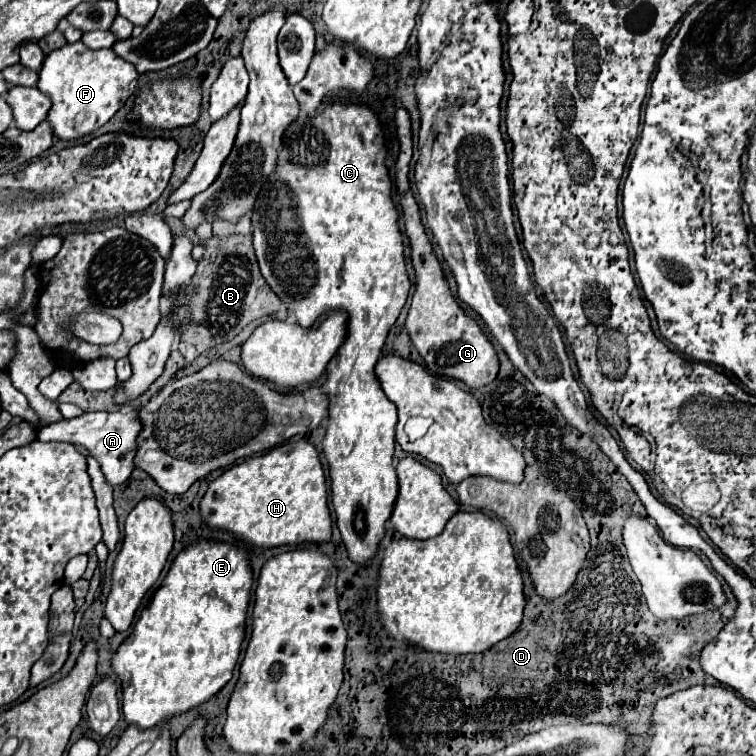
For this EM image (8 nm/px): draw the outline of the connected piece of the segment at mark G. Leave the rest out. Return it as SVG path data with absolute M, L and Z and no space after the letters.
M407 109L397 111L397 135L401 143L399 159L397 159L397 201L403 205L403 215L405 215L405 231L411 241L411 257L413 257L413 267L417 273L417 285L409 309L409 317L405 323L405 329L409 331L409 337L415 345L415 349L421 353L425 359L429 371L439 377L453 377L463 381L467 387L479 389L487 383L491 383L497 377L499 371L499 357L493 349L493 343L487 339L483 329L477 325L477 321L461 309L461 305L455 301L451 295L449 283L443 275L441 263L437 255L433 253L433 247L427 239L425 227L421 223L419 215L419 205L413 197L411 183L409 183L409 163L413 157L413 135L411 135L411 119Z

